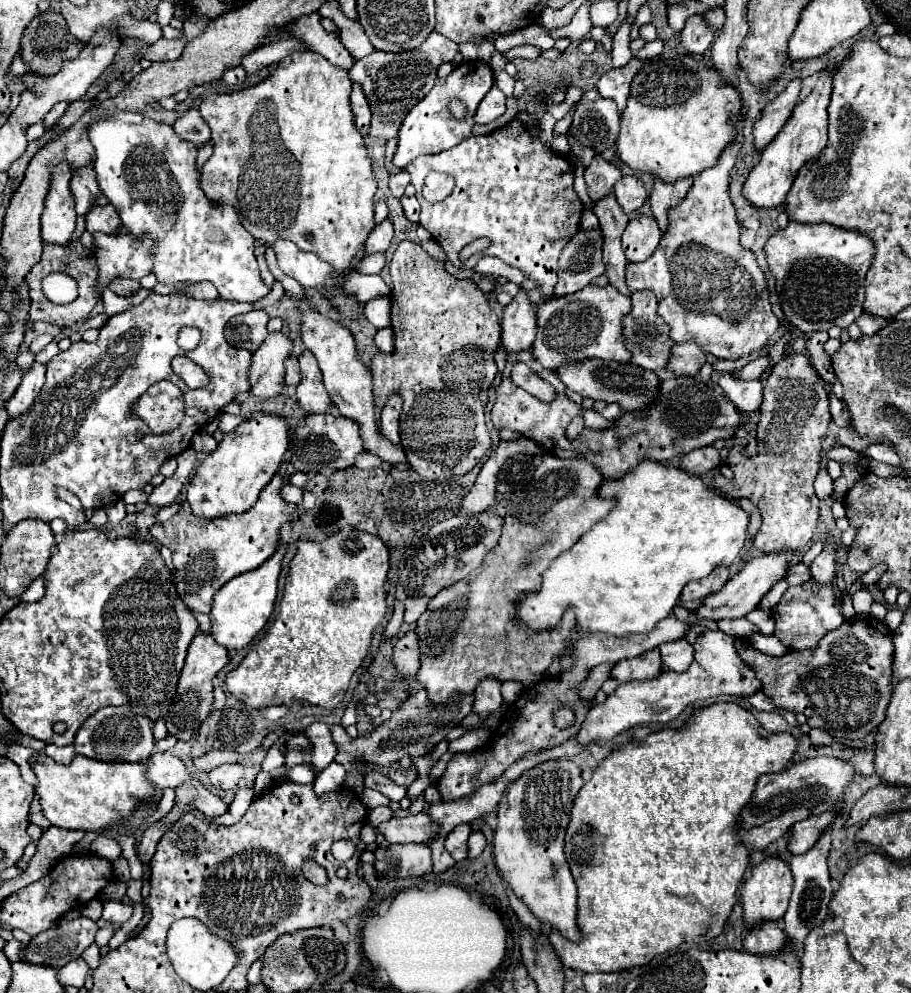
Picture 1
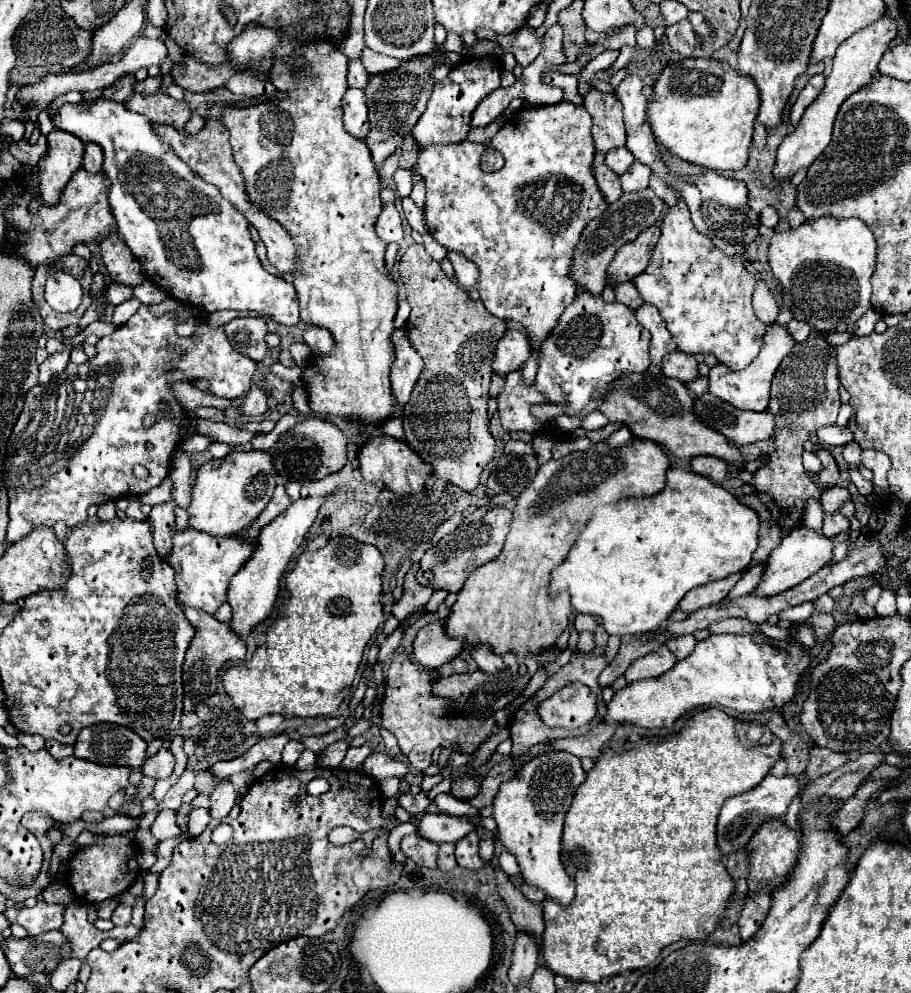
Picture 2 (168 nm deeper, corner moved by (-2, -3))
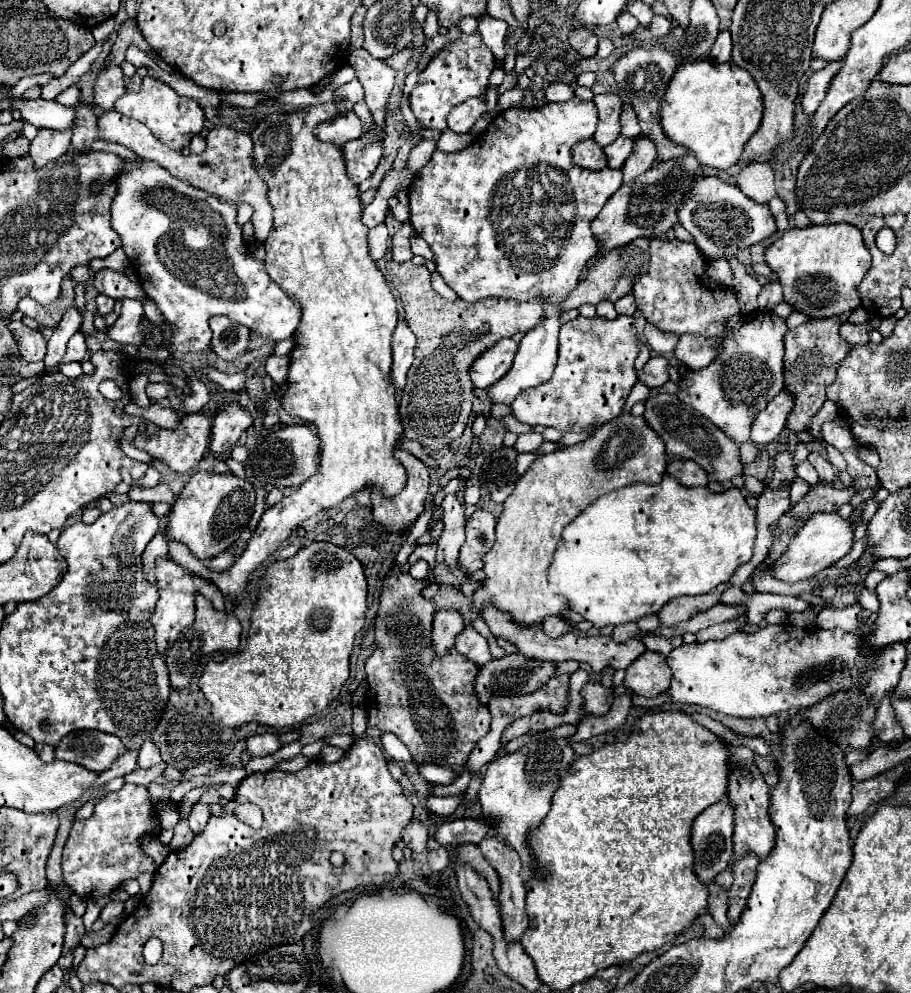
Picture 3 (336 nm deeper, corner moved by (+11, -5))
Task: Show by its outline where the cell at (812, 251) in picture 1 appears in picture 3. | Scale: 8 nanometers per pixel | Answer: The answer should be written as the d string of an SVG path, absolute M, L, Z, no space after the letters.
M824 224L824 226L808 226L788 230L782 238L778 238L766 250L766 262L784 288L784 300L794 306L794 310L808 314L810 318L830 318L842 316L860 306L858 286L866 276L870 264L870 252L864 246L862 232L852 224Z

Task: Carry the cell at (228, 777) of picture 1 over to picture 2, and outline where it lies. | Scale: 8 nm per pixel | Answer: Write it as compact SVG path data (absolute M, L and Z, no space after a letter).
M231 780L219 782L211 794L211 808L209 808L211 816L215 820L225 818L231 812L231 808L235 806L235 800L237 800L237 792L233 788L233 782Z

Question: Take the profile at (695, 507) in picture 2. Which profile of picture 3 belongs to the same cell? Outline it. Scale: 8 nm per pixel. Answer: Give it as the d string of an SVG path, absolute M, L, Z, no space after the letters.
M668 474L662 478L660 484L644 484L644 482L636 482L618 490L612 490L604 496L600 496L598 500L594 500L584 512L580 512L562 532L562 540L554 552L554 560L550 564L548 570L548 580L550 580L550 588L556 594L562 594L568 598L568 606L570 610L582 614L588 622L592 622L596 628L602 628L606 624L626 624L626 622L634 622L646 614L656 614L668 600L678 598L678 596L698 596L698 594L706 594L710 590L714 590L718 584L728 582L730 576L736 572L738 566L746 564L752 558L752 546L754 546L754 538L756 538L756 510L750 508L742 496L742 492L738 488L728 488L720 494L710 492L708 488L686 488L682 484L678 484L674 478L670 478Z

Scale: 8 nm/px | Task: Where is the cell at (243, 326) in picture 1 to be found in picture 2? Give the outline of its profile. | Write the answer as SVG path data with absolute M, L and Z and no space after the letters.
M233 318L229 324L225 324L227 338L231 346L255 360L261 362L267 354L267 344L265 344L265 334L267 334L267 324L259 318Z

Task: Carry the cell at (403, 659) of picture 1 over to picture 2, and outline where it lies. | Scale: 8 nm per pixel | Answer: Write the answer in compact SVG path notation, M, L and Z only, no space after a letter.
M441 622L423 626L413 638L413 662L423 670L431 672L461 652L461 638L447 638Z

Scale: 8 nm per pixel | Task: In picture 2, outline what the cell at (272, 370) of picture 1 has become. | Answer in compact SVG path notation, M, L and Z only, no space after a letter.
M253 386L245 398L243 398L243 404L241 404L241 412L243 414L251 414L251 416L259 416L259 414L265 414L269 404L267 404L267 398L269 398L269 392L261 386Z

